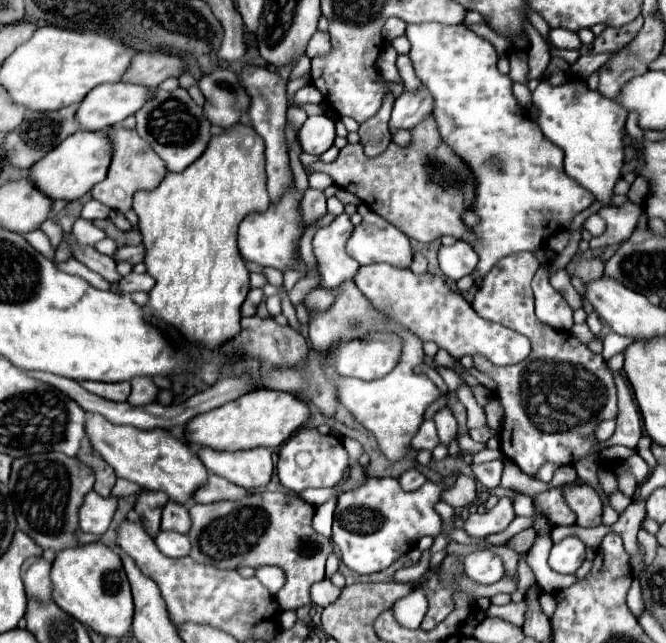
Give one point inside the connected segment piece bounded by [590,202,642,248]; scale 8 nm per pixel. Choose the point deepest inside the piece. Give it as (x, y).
(621, 220)

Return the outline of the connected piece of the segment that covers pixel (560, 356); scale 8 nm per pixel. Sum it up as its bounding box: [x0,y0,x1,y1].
[472,252,616,476]

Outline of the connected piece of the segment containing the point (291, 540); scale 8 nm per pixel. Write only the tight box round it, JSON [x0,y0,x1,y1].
[190,492,332,610]

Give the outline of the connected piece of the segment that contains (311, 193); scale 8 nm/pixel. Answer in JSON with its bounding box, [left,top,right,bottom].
[300,188,326,230]

